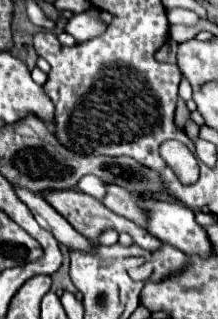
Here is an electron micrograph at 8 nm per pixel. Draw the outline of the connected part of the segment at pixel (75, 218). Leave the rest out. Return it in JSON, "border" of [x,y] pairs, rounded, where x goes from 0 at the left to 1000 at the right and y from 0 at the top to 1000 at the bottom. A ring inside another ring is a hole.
{"border":[[[229,596],[229,602],[193,602],[193,614],[211,621],[211,633],[229,633],[229,646],[248,646],[248,658],[266,658],[266,665],[330,702],[339,721],[358,721],[376,740],[413,746],[422,759],[431,759],[477,721],[523,715],[532,727],[578,727],[578,734],[596,734],[606,752],[615,752],[633,771],[670,777],[670,784],[725,784],[725,777],[743,771],[743,759],[734,759],[725,746],[706,746],[697,734],[679,734],[651,708],[578,690],[578,683],[550,677],[550,671],[523,671],[523,665],[495,658],[459,627],[413,621],[413,614],[385,608],[385,602],[349,602],[349,596],[284,596],[284,602],[266,602],[266,596]]]}

